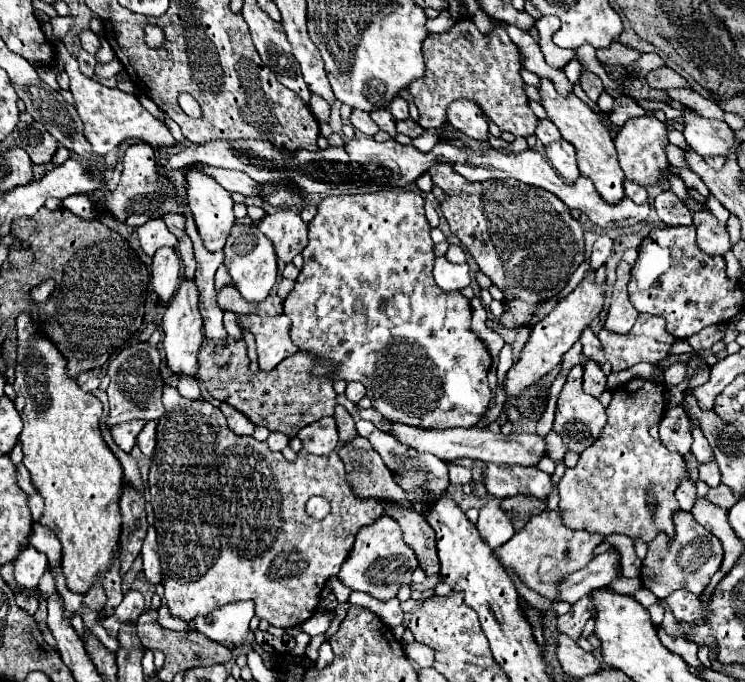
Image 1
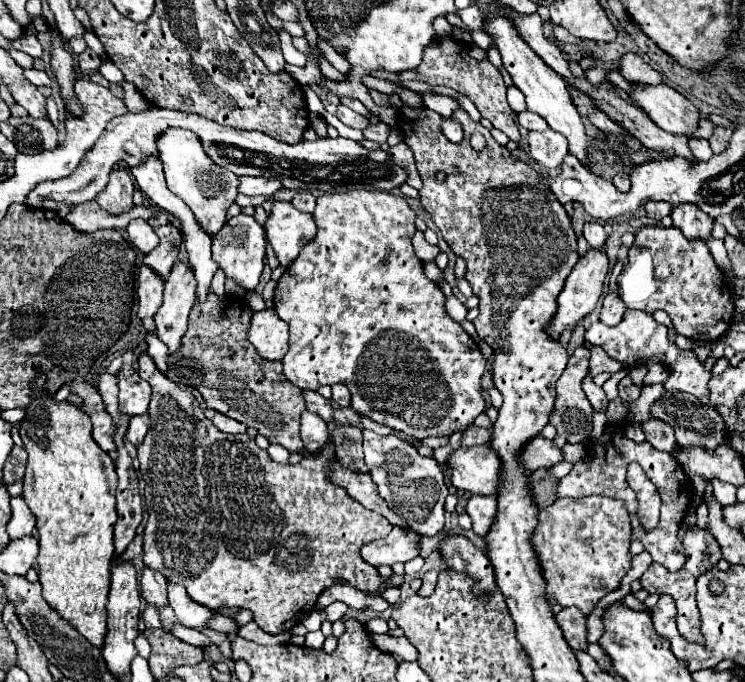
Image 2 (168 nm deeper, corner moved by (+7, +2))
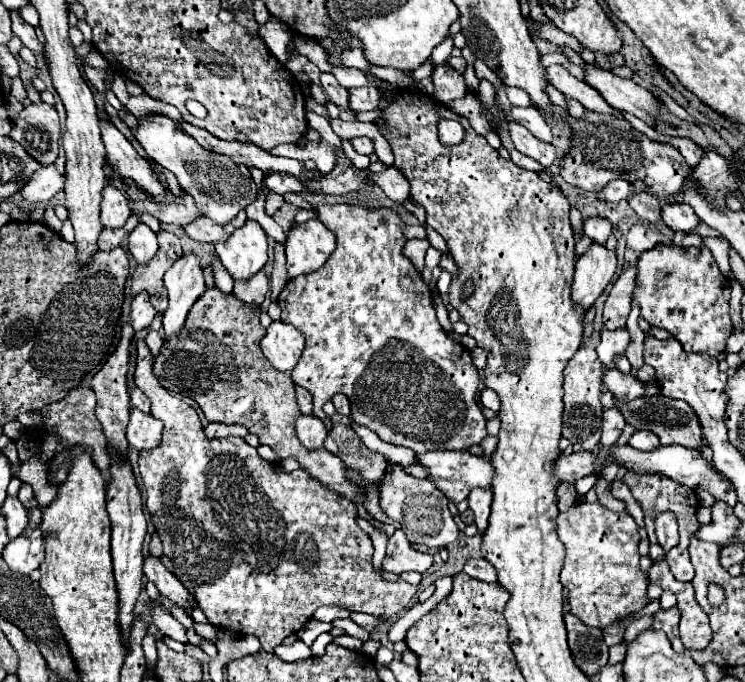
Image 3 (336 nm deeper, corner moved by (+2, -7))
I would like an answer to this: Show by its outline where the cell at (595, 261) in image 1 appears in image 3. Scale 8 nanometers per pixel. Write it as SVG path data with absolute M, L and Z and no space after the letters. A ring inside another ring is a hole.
M589 216L585 220L585 228L583 228L583 234L589 236L593 242L597 244L605 244L609 234L611 234L611 222L603 216Z

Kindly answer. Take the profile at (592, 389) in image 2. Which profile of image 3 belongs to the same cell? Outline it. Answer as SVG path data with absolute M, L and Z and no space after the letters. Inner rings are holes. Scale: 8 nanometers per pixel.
M617 408L603 410L603 434L601 434L601 444L603 446L613 446L615 440L623 434L625 420Z

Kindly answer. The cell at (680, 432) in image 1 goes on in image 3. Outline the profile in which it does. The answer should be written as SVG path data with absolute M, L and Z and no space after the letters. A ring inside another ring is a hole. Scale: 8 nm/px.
M641 430L641 432L635 432L629 438L627 444L633 446L633 448L637 448L637 450L655 450L655 448L659 448L659 438L653 432Z

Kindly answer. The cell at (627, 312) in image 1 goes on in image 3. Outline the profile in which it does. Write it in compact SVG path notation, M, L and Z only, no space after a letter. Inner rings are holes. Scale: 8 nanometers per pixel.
M635 266L627 268L617 282L613 284L605 308L603 308L603 324L607 330L619 330L625 328L625 320L631 312L631 296L633 296L633 282L635 282Z

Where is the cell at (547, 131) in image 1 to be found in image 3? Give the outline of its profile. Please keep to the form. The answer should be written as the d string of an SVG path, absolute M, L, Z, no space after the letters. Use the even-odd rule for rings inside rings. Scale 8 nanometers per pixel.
M511 106L509 110L509 116L523 124L535 138L543 140L543 142L551 142L551 128L547 126L547 122L543 120L543 116L539 114L539 110L535 106L527 106L527 108L517 108L517 106Z

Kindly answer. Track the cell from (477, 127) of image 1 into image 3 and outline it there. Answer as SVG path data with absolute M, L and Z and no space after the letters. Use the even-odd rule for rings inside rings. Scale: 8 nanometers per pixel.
M440 119L438 122L438 136L445 146L457 145L463 141L465 131L456 121Z

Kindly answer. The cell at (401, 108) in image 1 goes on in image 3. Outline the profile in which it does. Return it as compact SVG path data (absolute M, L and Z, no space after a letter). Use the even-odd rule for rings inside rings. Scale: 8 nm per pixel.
M363 86L363 88L351 88L349 90L349 108L355 112L365 110L377 110L379 104L379 90L375 86Z

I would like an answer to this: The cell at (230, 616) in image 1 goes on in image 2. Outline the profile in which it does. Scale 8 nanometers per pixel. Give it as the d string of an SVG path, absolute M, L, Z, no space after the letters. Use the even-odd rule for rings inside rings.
M168 583L168 603L172 605L172 609L182 625L198 629L198 631L210 631L208 623L212 621L212 617L218 615L214 609L202 607L200 603L192 601L188 597L186 589L182 585L174 585L174 583Z

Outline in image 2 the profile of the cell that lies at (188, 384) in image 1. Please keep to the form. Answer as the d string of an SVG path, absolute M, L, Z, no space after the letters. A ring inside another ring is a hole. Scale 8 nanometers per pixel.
M154 331L146 333L146 343L148 343L148 355L152 357L152 361L162 373L166 373L168 371L168 349L160 343Z

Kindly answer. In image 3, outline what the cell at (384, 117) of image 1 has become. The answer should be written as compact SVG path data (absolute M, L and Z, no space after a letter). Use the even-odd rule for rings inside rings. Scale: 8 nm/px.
M323 72L323 74L321 74L321 86L323 86L323 90L325 90L325 94L329 96L329 100L331 100L331 102L335 102L341 110L345 110L345 108L347 108L347 102L349 102L347 88L343 88L343 86L335 80L335 76L333 76L333 74Z

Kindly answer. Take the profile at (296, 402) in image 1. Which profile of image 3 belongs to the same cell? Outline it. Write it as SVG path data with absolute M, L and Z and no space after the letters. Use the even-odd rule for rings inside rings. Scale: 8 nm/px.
M219 288L205 290L203 296L191 306L191 312L187 314L183 332L179 336L171 336L171 340L165 340L159 354L153 362L153 374L159 380L159 384L169 390L183 396L193 398L199 408L203 410L205 418L209 422L223 422L223 424L241 424L251 434L259 438L261 444L267 444L277 452L281 458L297 458L301 468L315 476L323 486L343 494L349 500L363 500L363 494L359 492L357 484L353 484L347 478L345 464L331 452L325 452L325 448L319 450L307 450L303 444L299 444L295 434L295 420L301 416L295 400L295 384L291 380L291 372L281 372L269 364L269 360L261 352L261 340L265 328L259 324L259 304L249 304L233 294L223 294Z

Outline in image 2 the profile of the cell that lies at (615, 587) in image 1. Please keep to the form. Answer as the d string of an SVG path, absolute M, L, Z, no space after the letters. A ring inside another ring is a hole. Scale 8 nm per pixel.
M564 607L554 617L568 645L572 649L586 649L586 615L578 611L578 607Z

